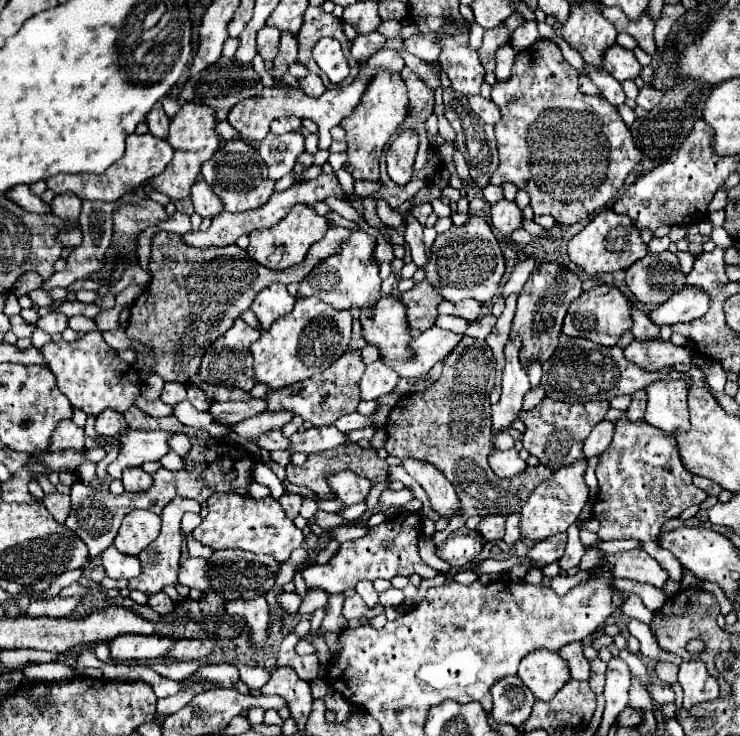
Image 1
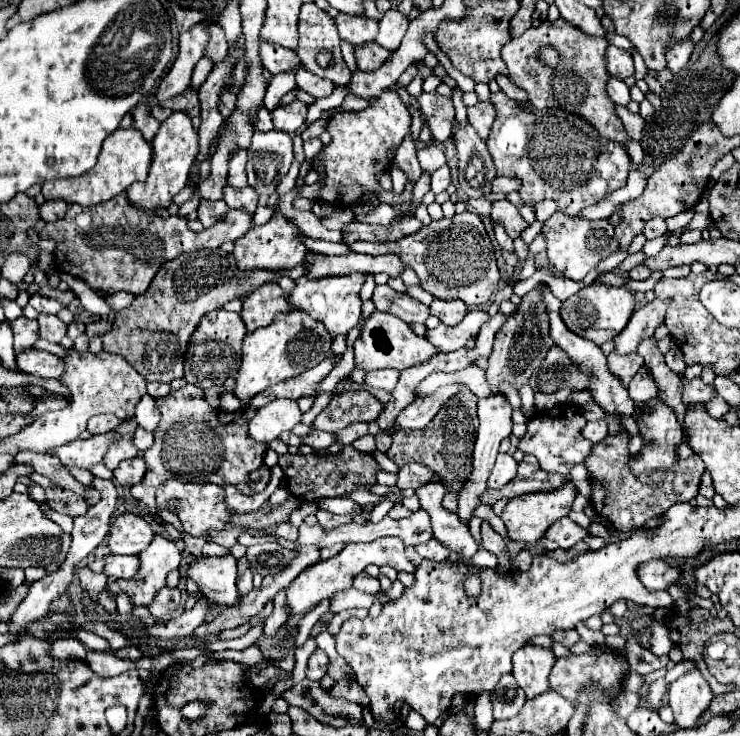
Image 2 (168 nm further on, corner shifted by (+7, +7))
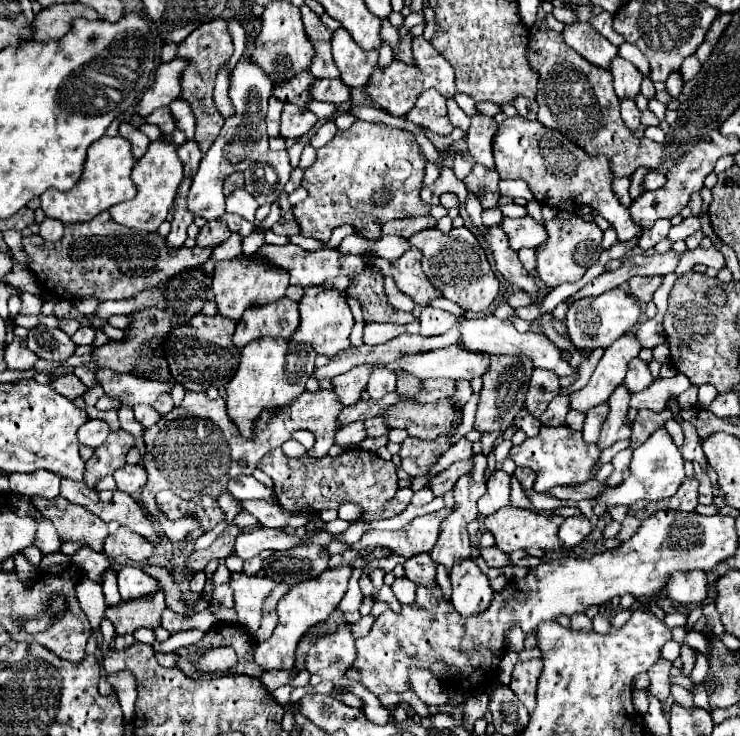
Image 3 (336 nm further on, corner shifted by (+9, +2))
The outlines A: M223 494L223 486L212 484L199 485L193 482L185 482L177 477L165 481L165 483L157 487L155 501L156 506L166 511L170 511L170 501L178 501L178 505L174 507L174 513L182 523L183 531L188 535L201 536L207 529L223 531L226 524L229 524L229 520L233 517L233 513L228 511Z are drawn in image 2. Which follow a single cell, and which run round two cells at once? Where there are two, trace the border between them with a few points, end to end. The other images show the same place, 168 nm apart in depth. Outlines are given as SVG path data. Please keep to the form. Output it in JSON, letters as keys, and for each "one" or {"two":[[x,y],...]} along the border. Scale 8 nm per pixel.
{"A":"one"}

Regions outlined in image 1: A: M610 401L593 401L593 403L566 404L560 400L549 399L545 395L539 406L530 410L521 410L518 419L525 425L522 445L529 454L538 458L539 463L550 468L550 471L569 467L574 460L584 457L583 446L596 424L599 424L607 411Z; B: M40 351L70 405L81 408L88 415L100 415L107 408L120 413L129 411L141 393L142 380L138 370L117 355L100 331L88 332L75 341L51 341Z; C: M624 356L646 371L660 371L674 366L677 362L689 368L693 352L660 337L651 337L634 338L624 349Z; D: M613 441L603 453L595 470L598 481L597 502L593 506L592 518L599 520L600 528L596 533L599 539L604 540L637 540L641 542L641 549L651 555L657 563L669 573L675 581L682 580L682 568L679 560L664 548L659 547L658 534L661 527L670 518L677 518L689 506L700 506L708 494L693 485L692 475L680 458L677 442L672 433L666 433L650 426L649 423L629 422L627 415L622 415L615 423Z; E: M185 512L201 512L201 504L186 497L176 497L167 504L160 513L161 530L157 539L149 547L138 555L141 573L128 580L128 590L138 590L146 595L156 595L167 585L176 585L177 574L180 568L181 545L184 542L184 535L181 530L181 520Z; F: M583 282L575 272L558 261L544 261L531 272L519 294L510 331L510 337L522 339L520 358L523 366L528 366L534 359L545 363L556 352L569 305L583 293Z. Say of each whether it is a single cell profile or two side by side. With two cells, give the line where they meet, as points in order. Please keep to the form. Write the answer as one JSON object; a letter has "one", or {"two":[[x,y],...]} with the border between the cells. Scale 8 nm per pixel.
{"A":"one","B":"one","C":"one","D":"one","E":"one","F":"one"}

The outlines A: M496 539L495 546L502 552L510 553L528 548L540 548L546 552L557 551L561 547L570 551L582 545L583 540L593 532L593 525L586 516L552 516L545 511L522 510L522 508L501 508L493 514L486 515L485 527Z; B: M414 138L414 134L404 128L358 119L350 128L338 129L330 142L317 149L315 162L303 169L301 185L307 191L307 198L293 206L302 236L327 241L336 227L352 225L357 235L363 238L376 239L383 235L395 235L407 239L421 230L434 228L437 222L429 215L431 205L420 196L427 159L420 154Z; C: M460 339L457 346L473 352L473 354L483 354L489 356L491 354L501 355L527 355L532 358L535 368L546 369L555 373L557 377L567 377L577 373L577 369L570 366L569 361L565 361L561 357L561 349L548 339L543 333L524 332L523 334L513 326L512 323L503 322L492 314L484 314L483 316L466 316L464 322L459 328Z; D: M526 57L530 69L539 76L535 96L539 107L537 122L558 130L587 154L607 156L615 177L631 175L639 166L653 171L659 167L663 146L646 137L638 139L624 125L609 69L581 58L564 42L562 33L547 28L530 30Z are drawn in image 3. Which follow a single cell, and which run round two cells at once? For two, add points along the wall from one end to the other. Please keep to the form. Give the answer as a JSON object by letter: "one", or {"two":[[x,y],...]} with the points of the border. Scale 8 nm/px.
{"A":{"two":[[565,518],[556,530],[557,537],[563,546]]},"B":{"two":[[428,215],[389,219],[380,228],[383,234]]},"C":"one","D":"one"}

